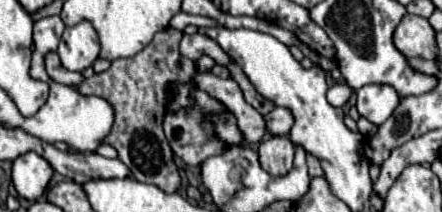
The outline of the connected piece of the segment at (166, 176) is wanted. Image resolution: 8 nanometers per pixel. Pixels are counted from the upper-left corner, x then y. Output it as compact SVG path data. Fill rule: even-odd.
M167 27L159 31L153 37L153 43L135 57L115 59L107 71L95 73L79 85L83 95L99 95L115 109L115 123L111 133L105 137L105 143L117 149L119 159L131 169L135 179L157 185L165 193L175 193L181 185L181 177L163 133L163 117L177 85L191 83L195 77L195 63L179 53L181 37L181 31Z

